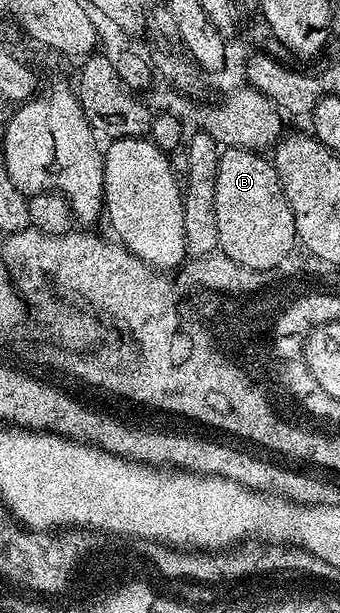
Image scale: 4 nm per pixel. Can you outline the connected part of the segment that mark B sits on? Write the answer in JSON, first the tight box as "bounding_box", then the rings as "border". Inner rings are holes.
{"bounding_box":[215,148,295,272],"border":[[[229,148],[221,154],[215,176],[215,212],[220,253],[255,272],[255,250],[271,250],[271,240],[292,240],[295,216],[281,187],[277,167],[252,150]]]}

